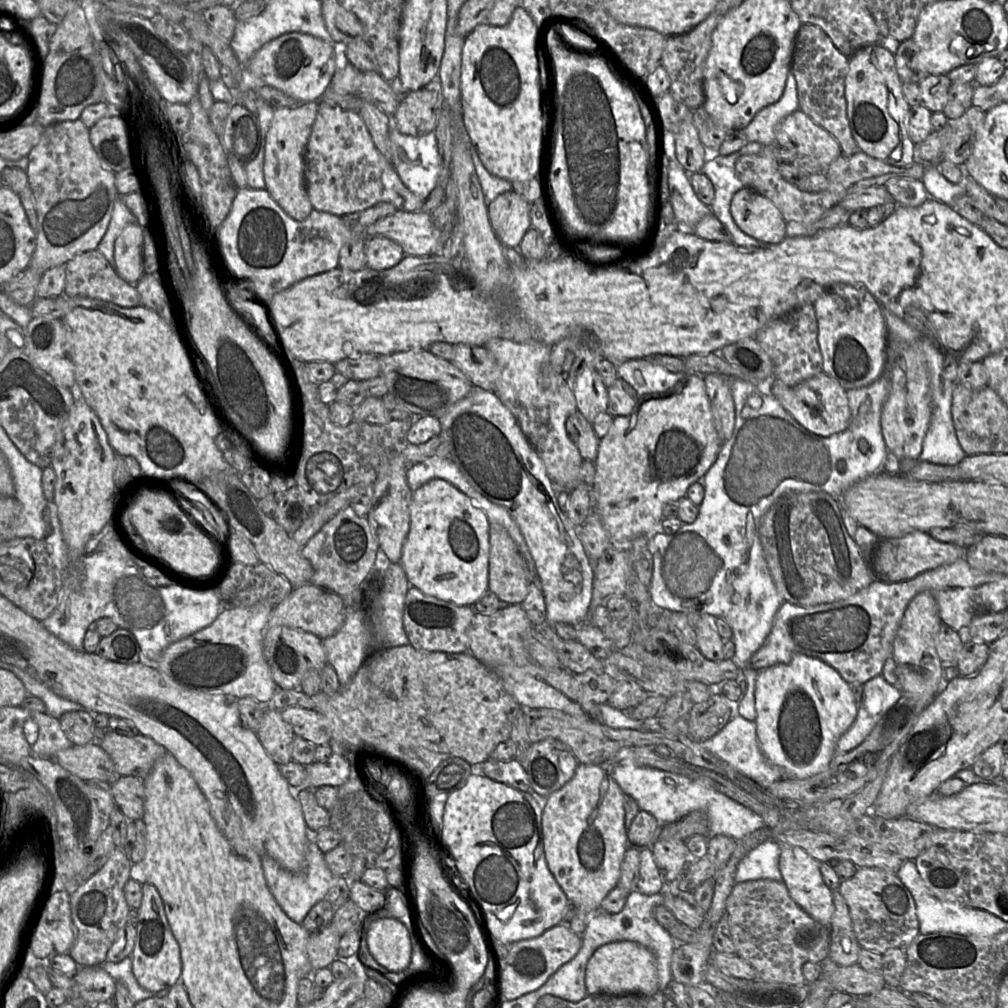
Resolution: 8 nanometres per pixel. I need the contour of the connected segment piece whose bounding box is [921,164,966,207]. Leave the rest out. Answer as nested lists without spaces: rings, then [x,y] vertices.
[[[926,164],[921,181],[931,198],[942,201],[951,207],[955,198],[966,194],[962,180],[958,183],[951,183],[940,173],[935,164]]]

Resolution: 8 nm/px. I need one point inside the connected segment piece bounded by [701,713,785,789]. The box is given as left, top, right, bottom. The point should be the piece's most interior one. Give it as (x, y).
(736, 744)

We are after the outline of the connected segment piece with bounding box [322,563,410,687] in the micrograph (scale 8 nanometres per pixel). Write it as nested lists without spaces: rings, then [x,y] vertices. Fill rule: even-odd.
[[[389,563],[381,577],[381,592],[373,596],[369,612],[346,610],[340,629],[334,635],[322,639],[326,664],[335,669],[341,687],[346,686],[362,664],[380,650],[409,644],[403,625],[404,601],[410,587],[405,572],[400,563]]]

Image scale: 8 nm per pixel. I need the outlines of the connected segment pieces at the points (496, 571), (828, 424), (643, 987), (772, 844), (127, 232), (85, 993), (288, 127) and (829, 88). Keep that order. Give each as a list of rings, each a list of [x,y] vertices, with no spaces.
[[[489,523],[488,591],[496,594],[502,605],[520,605],[527,595],[528,568],[508,532],[499,524]]]
[[[824,372],[793,386],[776,379],[771,385],[771,393],[800,425],[817,435],[828,437],[840,433],[850,423],[851,411],[846,389]]]
[[[618,941],[605,944],[593,953],[587,963],[585,986],[588,995],[653,996],[658,991],[655,956],[649,949],[636,942]]]
[[[767,840],[748,852],[737,865],[735,884],[757,879],[782,881],[779,870],[782,847],[776,840]]]
[[[137,222],[129,224],[114,245],[114,268],[130,284],[137,284],[144,274],[142,248],[144,229]]]
[[[98,966],[79,967],[73,980],[78,988],[78,997],[87,1004],[97,1005],[113,999],[116,980]]]
[[[307,102],[274,110],[265,138],[265,189],[285,213],[297,221],[307,218],[313,209],[304,178],[304,152],[317,115],[317,104]]]
[[[802,24],[793,46],[790,73],[797,84],[799,110],[830,133],[839,143],[842,154],[852,155],[860,151],[855,142],[847,118],[845,78],[849,57],[841,54],[829,36],[818,26]]]

